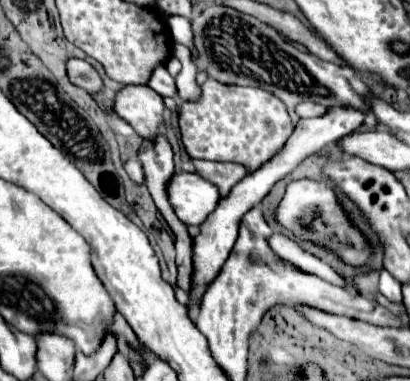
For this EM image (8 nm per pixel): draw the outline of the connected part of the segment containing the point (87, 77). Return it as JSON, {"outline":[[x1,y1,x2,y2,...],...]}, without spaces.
{"outline":[[68,59,66,61,66,73,70,83,74,83,76,87,88,91,90,95,98,93,102,89,102,79,98,75,98,71,82,59]]}

